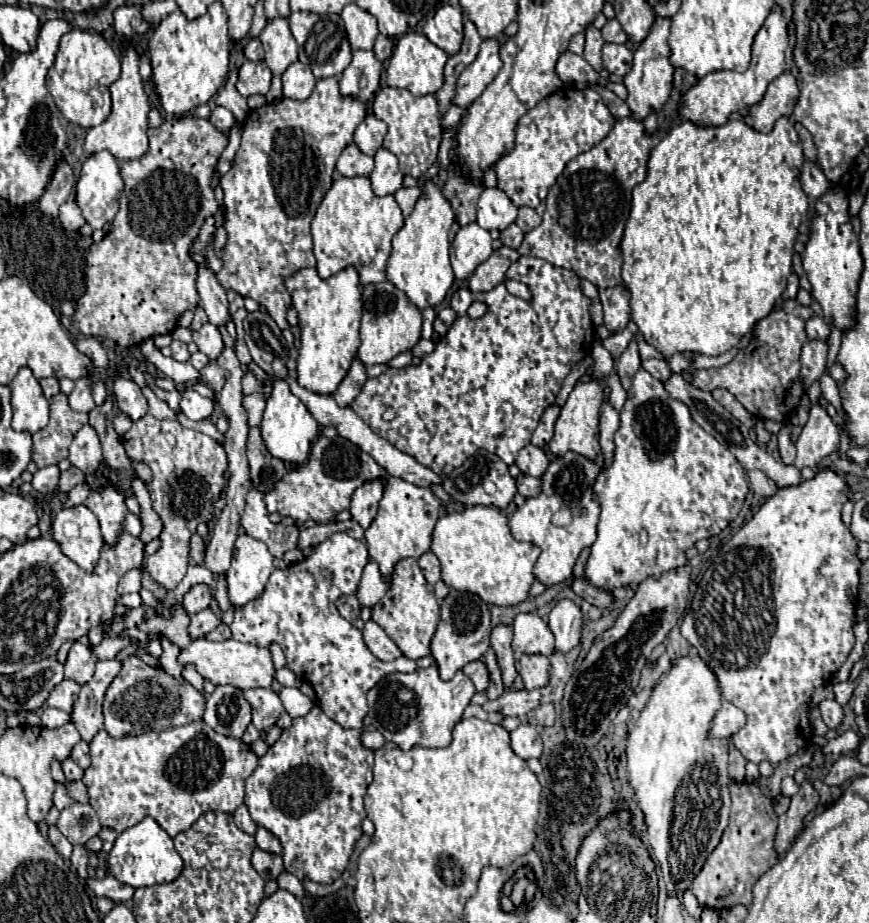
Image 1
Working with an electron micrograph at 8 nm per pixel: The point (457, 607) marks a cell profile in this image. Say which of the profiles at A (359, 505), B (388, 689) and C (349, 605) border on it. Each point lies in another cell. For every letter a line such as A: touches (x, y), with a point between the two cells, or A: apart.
A: apart
B: touches (441, 677)
C: apart

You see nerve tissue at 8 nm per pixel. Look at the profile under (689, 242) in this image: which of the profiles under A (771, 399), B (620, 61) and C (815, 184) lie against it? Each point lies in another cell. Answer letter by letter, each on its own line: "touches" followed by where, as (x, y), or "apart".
A: touches (765, 316)
B: apart
C: touches (801, 185)

